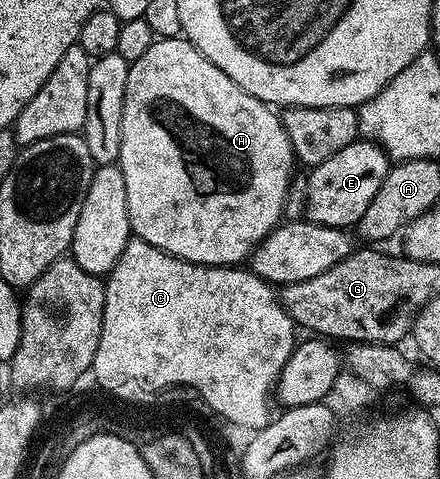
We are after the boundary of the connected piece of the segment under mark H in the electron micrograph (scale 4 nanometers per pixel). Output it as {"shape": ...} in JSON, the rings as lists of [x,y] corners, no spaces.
{"shape":[[[184,37],[157,39],[151,45],[151,49],[147,49],[147,53],[139,57],[139,61],[129,64],[127,93],[123,101],[123,133],[121,134],[119,166],[123,173],[123,181],[127,185],[130,232],[136,238],[163,249],[168,255],[174,255],[192,263],[202,263],[208,267],[232,267],[244,264],[248,260],[253,250],[282,222],[289,183],[295,174],[293,146],[283,129],[280,114],[270,104],[259,101],[238,83],[231,81],[231,77],[227,77],[223,69],[219,69],[199,48],[194,47]]]}

